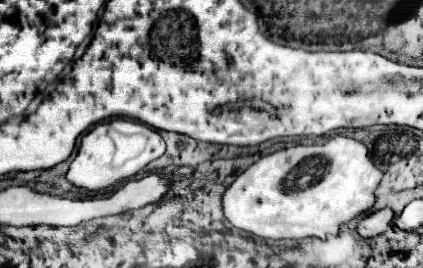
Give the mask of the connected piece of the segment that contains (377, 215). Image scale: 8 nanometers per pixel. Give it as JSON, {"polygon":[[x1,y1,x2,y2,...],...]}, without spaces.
{"polygon":[[384,207,384,209,378,209,378,211,368,213,366,217,360,217,356,231,362,237,374,237,374,235,380,235,386,229,390,229,392,219,394,219,394,213,388,207]]}

